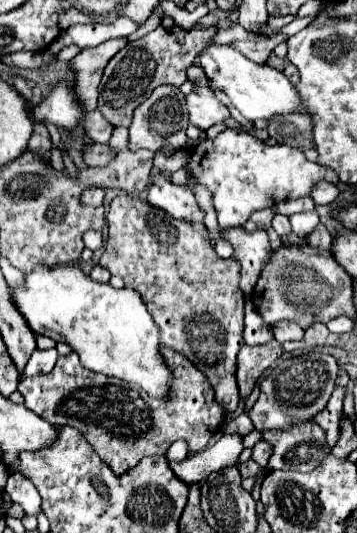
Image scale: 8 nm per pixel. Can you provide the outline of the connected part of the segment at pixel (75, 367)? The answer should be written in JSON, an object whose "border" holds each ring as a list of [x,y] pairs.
{"border":[[[160,345],[160,355],[172,371],[168,401],[152,399],[138,385],[128,385],[118,377],[84,369],[78,353],[58,357],[56,367],[48,375],[20,379],[18,391],[24,395],[24,405],[36,415],[52,425],[70,425],[78,429],[100,459],[110,465],[116,475],[122,475],[144,457],[166,455],[168,447],[178,439],[190,445],[192,455],[202,451],[224,421],[224,409],[214,401],[212,385],[204,373],[166,345]]]}

